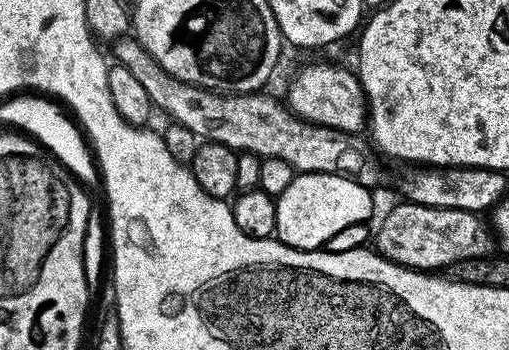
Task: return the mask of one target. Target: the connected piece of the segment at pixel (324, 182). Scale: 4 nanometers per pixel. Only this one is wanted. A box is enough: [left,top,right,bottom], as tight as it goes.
[276,173,374,250]

